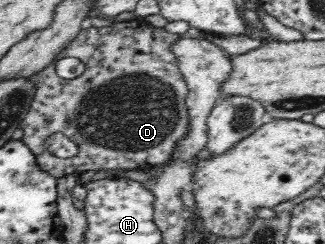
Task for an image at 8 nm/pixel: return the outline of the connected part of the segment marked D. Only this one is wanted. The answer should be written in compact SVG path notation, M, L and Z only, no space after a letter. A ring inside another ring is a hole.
M136 18L134 20L123 22L113 21L110 25L101 28L94 28L91 25L87 25L82 31L80 31L80 35L78 35L68 47L62 49L62 51L54 57L54 60L40 71L41 80L36 83L36 97L34 97L34 101L32 101L32 105L30 105L30 111L28 111L26 117L24 117L24 121L20 123L20 127L24 129L22 140L24 140L24 143L30 147L32 152L34 152L34 155L36 155L38 166L40 166L42 170L46 170L46 172L53 175L55 178L66 174L76 174L79 176L85 171L104 171L107 169L138 169L148 171L154 167L160 167L170 157L176 141L187 132L188 112L185 99L188 88L185 84L185 79L179 71L176 56L172 54L172 44L178 38L182 38L183 36L184 35L164 32L162 28L150 26L144 19L138 20ZM138 37L148 37L148 53L146 53L146 55L142 55L142 47L140 47L140 49L130 49L132 45L138 45ZM67 57L79 59L85 65L84 72L77 78L66 80L56 74L56 62ZM53 133L63 133L66 137L69 137L74 141L74 143L78 145L79 154L73 158L59 158L54 156L51 152L48 152L46 145L44 145L44 141L46 141L46 139L48 139Z

